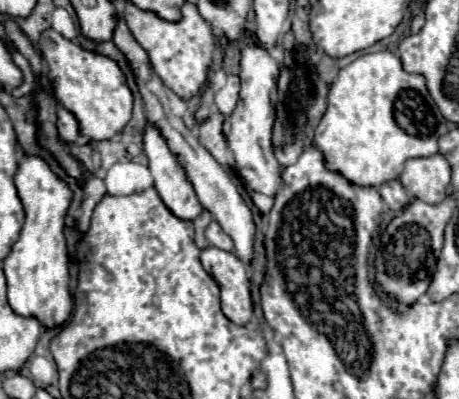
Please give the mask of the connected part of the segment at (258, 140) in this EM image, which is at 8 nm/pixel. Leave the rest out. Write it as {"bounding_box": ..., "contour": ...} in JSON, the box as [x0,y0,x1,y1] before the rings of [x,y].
{"bounding_box":[228,35,283,197],"contour":[[[254,35],[248,37],[246,47],[242,49],[240,81],[240,101],[234,113],[230,115],[232,131],[228,137],[228,147],[236,157],[236,173],[244,179],[244,183],[258,193],[274,197],[282,185],[283,170],[272,148],[272,128],[278,97],[278,63],[270,57],[268,51],[262,51],[262,47],[254,43]]]}

